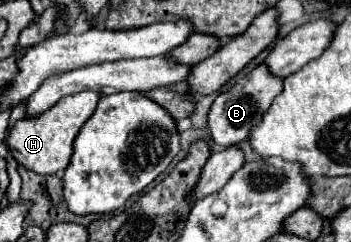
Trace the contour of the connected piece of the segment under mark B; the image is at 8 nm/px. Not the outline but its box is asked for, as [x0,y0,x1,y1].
[209,65,283,147]

